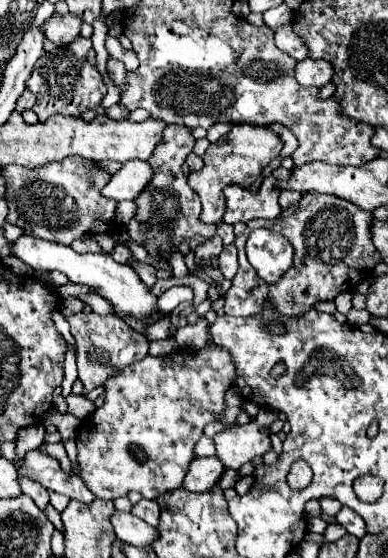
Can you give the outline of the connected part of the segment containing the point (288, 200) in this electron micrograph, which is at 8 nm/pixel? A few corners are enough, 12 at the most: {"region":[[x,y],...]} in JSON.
{"region":[[283,189],[279,205],[291,207],[301,199],[299,191]]}

